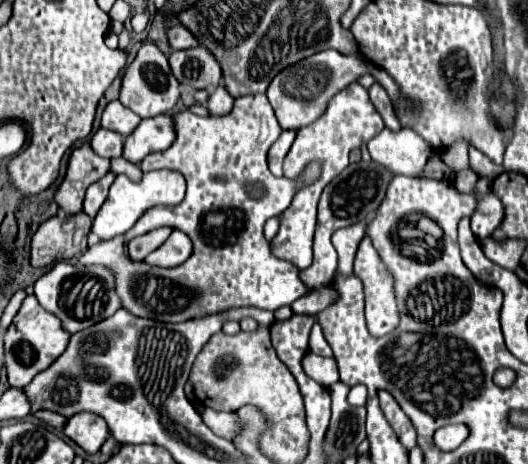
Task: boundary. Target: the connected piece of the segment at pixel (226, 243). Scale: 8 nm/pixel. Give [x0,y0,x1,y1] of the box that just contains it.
[80,94,320,322]

